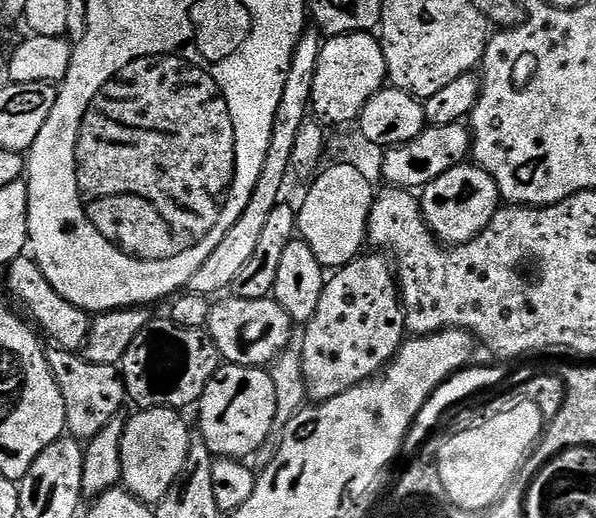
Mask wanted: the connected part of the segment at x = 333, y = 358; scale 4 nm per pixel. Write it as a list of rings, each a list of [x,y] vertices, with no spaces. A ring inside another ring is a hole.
[[[361,254],[346,267],[335,269],[327,277],[318,298],[318,308],[314,310],[314,316],[308,323],[303,325],[304,345],[299,345],[298,351],[309,401],[329,400],[358,386],[363,380],[371,380],[373,376],[384,371],[388,361],[396,356],[397,350],[406,339],[404,310],[400,303],[393,265],[387,255],[372,255],[376,256]]]

